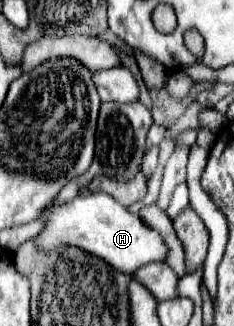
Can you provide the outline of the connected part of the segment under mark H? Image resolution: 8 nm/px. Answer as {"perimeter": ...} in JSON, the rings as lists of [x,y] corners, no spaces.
{"perimeter":[[[95,192],[89,196],[77,196],[65,204],[53,204],[47,208],[45,226],[39,236],[33,238],[37,250],[51,252],[61,246],[75,246],[89,254],[99,256],[113,268],[125,274],[133,274],[139,266],[151,260],[165,260],[167,248],[161,236],[145,226],[137,214],[131,214],[115,198],[105,192]]]}

